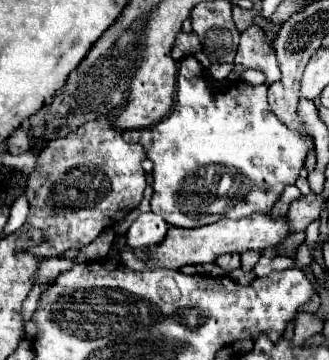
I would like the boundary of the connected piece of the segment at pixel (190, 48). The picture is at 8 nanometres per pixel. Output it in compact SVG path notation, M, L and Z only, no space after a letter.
M180 32L180 34L176 36L174 48L172 48L172 58L174 58L176 62L180 62L182 58L196 54L200 48L202 48L202 44L200 44L200 40L198 40L198 36L196 36L194 32L190 32L190 34Z

